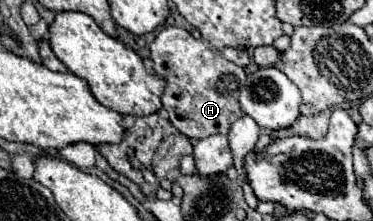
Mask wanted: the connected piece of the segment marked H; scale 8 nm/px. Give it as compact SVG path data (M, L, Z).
M165 27L151 43L151 59L155 73L167 79L167 89L161 97L163 109L183 135L193 139L205 139L215 133L227 135L231 123L243 115L239 109L239 93L247 79L241 67L251 63L247 51L227 47L221 55L221 51L207 41L195 39L189 31L181 27Z

